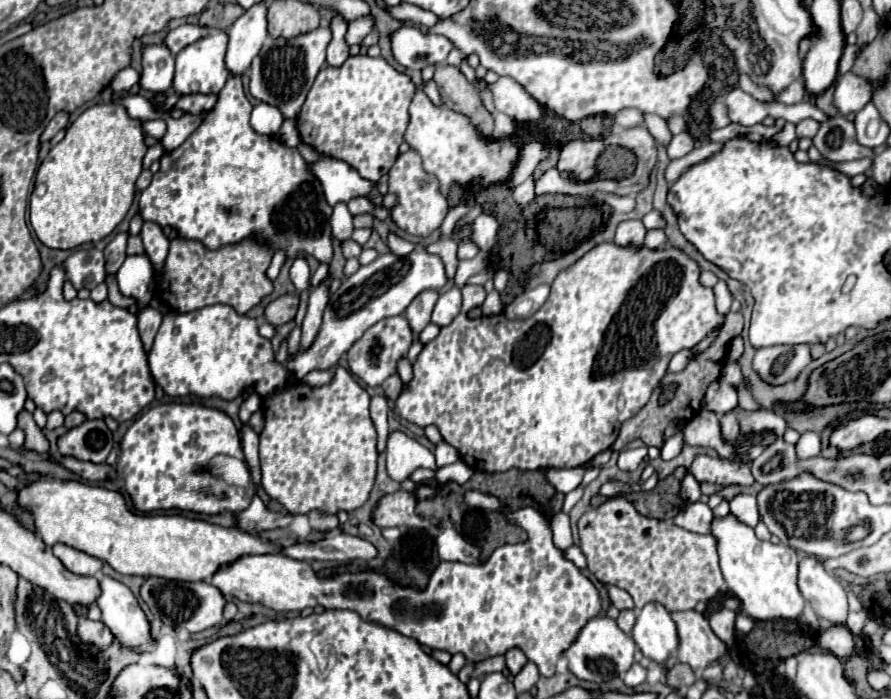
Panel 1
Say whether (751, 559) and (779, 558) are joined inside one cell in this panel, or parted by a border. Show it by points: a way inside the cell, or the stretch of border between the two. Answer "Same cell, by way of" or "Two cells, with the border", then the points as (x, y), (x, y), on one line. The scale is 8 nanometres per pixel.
Same cell, by way of (765, 559)

